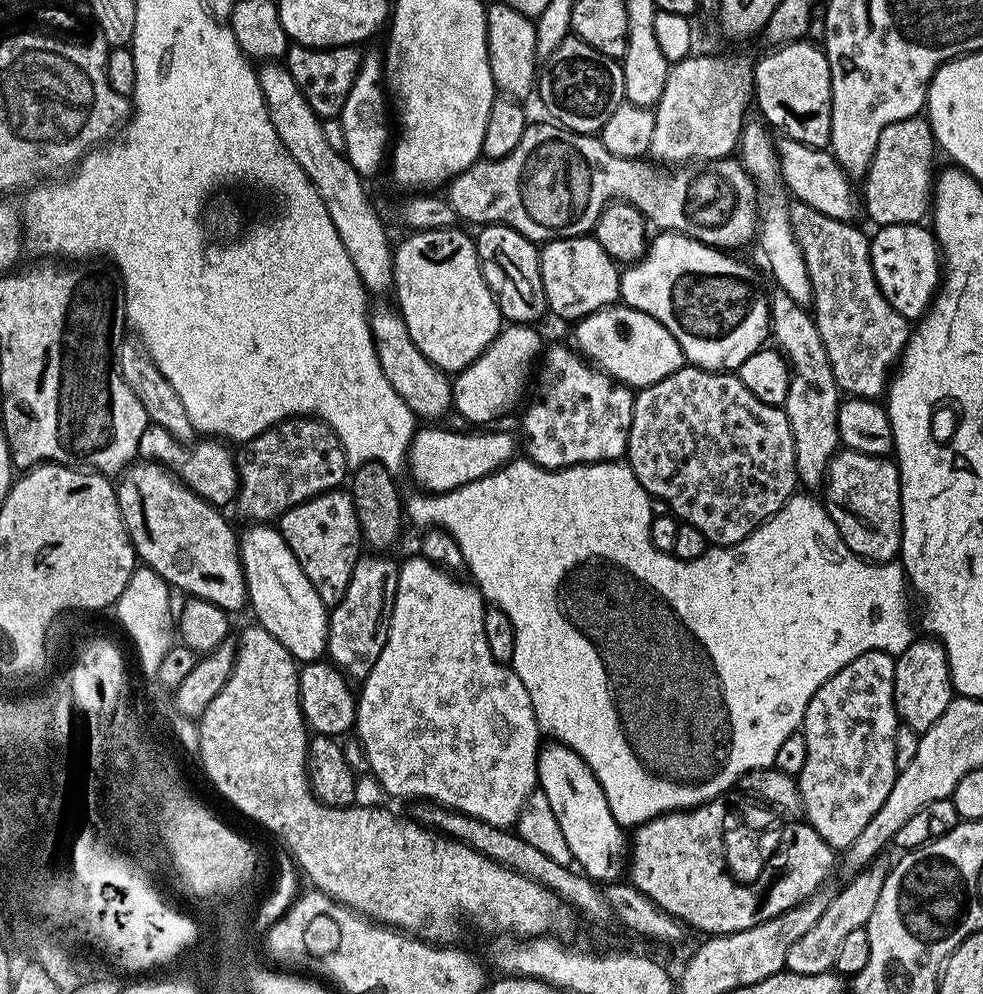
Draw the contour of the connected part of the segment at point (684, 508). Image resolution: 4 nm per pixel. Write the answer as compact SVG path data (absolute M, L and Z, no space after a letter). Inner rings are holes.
M685 366L677 370L674 374L670 374L666 378L662 378L662 382L654 382L654 386L646 386L639 389L635 393L632 402L632 421L630 422L630 438L628 439L628 451L626 453L626 462L634 470L634 474L638 478L638 482L643 488L648 491L649 497L665 499L669 503L669 510L671 515L675 516L677 520L696 527L697 530L702 530L702 534L706 534L709 545L712 546L727 546L730 544L737 544L752 533L760 524L765 524L772 515L778 510L782 510L784 503L789 500L797 491L798 481L796 479L796 463L794 462L794 434L790 434L790 422L786 418L783 407L767 404L758 398L754 398L754 394L750 394L750 390L746 390L746 386L740 381L739 375L732 372L710 372L707 368L697 368L695 366Z

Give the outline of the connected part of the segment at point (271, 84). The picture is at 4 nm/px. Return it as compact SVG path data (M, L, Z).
M261 63L258 75L270 122L285 150L294 158L294 162L298 162L298 166L302 166L302 170L306 170L310 182L318 190L330 214L330 222L334 222L334 230L338 230L338 238L342 238L342 246L346 246L346 254L350 254L350 262L354 262L354 270L358 270L358 278L369 293L384 292L387 288L389 291L394 284L394 240L388 237L388 228L380 219L377 205L372 200L368 201L368 192L364 189L365 177L360 176L354 166L350 166L347 156L334 141L326 138L325 121L314 114L314 110L310 110L310 102L302 98L298 82L294 82L283 63Z

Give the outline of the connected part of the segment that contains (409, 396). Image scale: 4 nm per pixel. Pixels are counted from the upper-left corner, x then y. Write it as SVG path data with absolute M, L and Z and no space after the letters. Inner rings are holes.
M373 307L370 312L370 323L382 374L386 374L390 386L398 390L398 398L402 398L402 402L410 406L412 413L421 421L436 422L453 411L453 381L449 373L431 364L422 354L422 350L414 346L414 338L410 338L410 330L406 330L406 322L400 317L399 311L395 307Z

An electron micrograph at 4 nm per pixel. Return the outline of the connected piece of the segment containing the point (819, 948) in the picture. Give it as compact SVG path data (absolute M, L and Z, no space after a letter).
M877 858L866 870L853 875L852 881L836 897L833 895L829 899L828 909L824 911L822 918L818 918L818 922L814 922L811 930L806 930L806 934L802 934L802 938L798 938L794 946L790 946L790 954L786 954L784 963L785 969L794 974L822 974L833 971L842 941L852 931L868 927L868 919L870 914L874 914L874 905L878 903L878 894L882 890L882 882L886 882L889 867L889 861Z

